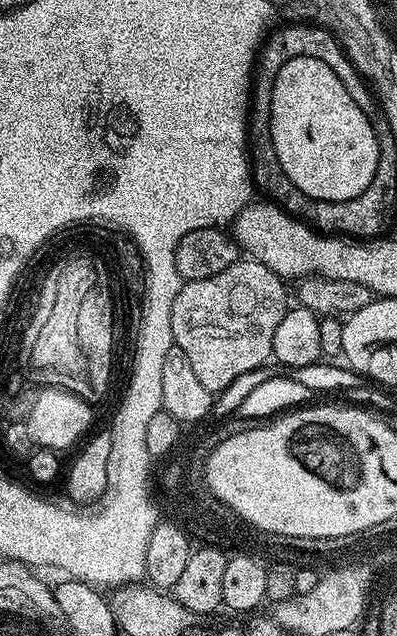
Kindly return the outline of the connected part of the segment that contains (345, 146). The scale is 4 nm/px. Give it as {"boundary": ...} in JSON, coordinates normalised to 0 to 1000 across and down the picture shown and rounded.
{"boundary":[[[741,90],[728,93],[728,99],[718,99],[718,105],[708,105],[708,112],[698,112],[698,124],[688,131],[688,149],[683,151],[683,211],[688,212],[688,231],[698,237],[698,250],[718,269],[718,275],[728,275],[733,286],[761,303],[778,307],[788,313],[877,316],[892,310],[904,310],[909,300],[919,300],[929,294],[935,283],[945,280],[960,239],[960,230],[950,225],[950,212],[940,206],[919,175],[909,175],[909,168],[889,159],[889,149],[879,149],[879,143],[869,143],[869,131],[809,93]]]}

